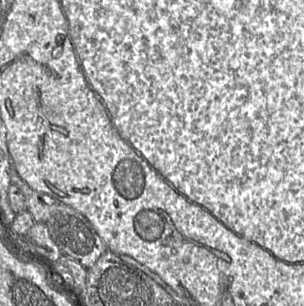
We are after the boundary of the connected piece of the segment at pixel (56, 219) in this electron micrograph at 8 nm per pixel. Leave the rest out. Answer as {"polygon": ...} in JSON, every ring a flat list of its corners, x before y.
{"polygon":[[57,202,57,208,45,224,62,254,74,258,85,268,90,268,107,250,90,221,62,202]]}

